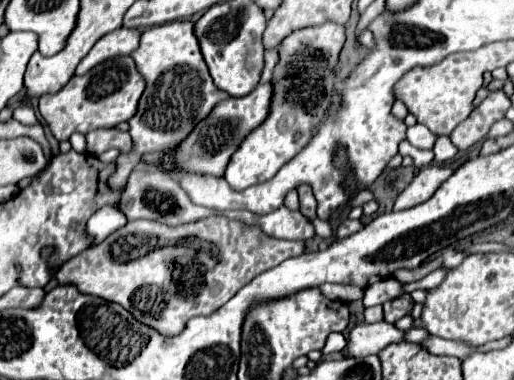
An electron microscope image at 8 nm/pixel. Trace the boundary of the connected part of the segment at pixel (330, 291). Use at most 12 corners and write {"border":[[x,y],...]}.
{"border":[[323,284],[323,296],[339,302],[363,298],[363,288]]}

